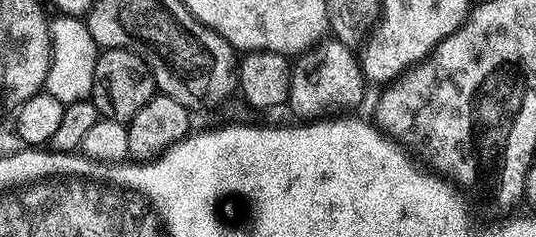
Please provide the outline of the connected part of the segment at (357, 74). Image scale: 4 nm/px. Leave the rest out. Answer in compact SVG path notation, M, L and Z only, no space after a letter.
M324 39L313 49L300 53L291 67L287 105L299 119L330 119L347 115L363 101L363 67L356 50L334 39Z

